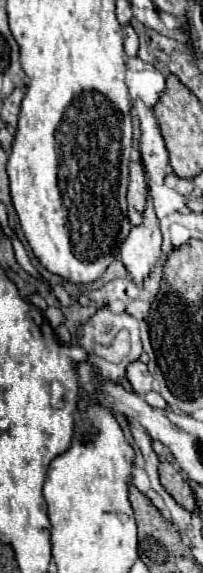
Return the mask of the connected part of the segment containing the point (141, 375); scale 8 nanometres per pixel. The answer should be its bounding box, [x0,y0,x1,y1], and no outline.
[127,359,153,395]

